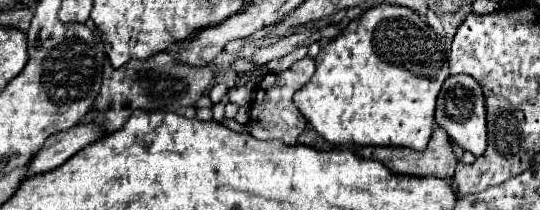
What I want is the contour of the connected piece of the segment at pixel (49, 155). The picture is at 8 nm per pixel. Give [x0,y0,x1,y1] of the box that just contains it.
[26,125,102,177]

